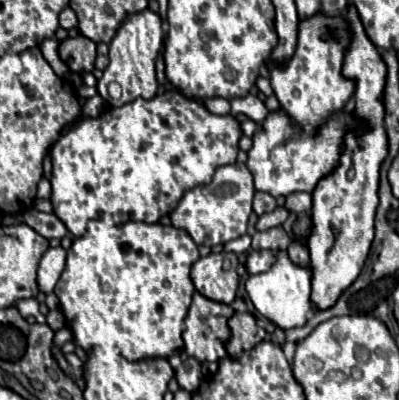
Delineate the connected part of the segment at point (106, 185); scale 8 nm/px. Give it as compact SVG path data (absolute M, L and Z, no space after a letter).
M164 91L160 95L156 95L154 99L134 99L132 103L126 103L118 109L108 109L104 111L100 117L84 117L80 123L76 123L66 135L62 135L54 149L52 149L52 205L54 205L54 213L68 225L70 233L80 237L80 231L86 229L86 221L90 219L100 219L100 221L114 221L114 223L126 223L126 221L146 221L146 223L156 223L162 215L168 215L182 199L182 195L192 189L192 187L198 187L198 185L204 185L204 183L210 183L212 181L212 175L214 171L220 167L220 165L228 165L228 163L234 163L236 161L236 155L238 155L238 141L242 137L242 129L240 129L240 123L238 119L234 119L232 115L214 115L210 113L202 101L194 101L194 99L188 99L184 95L180 95L178 91Z

